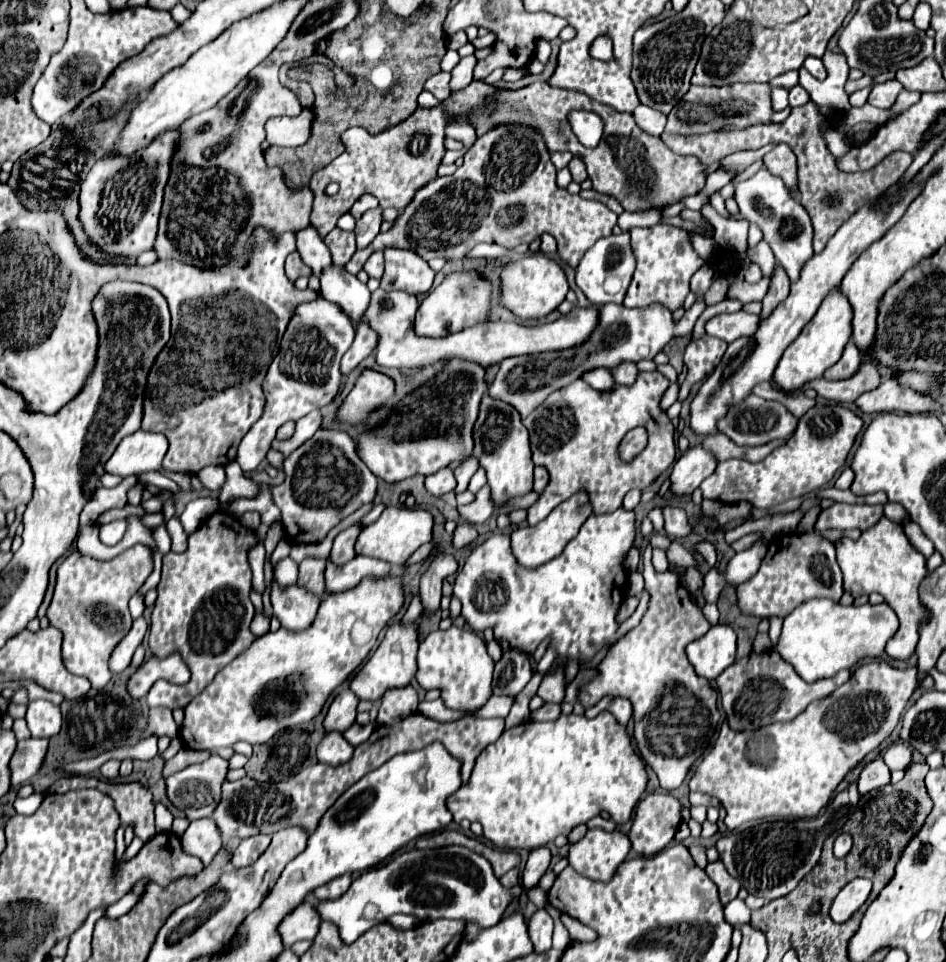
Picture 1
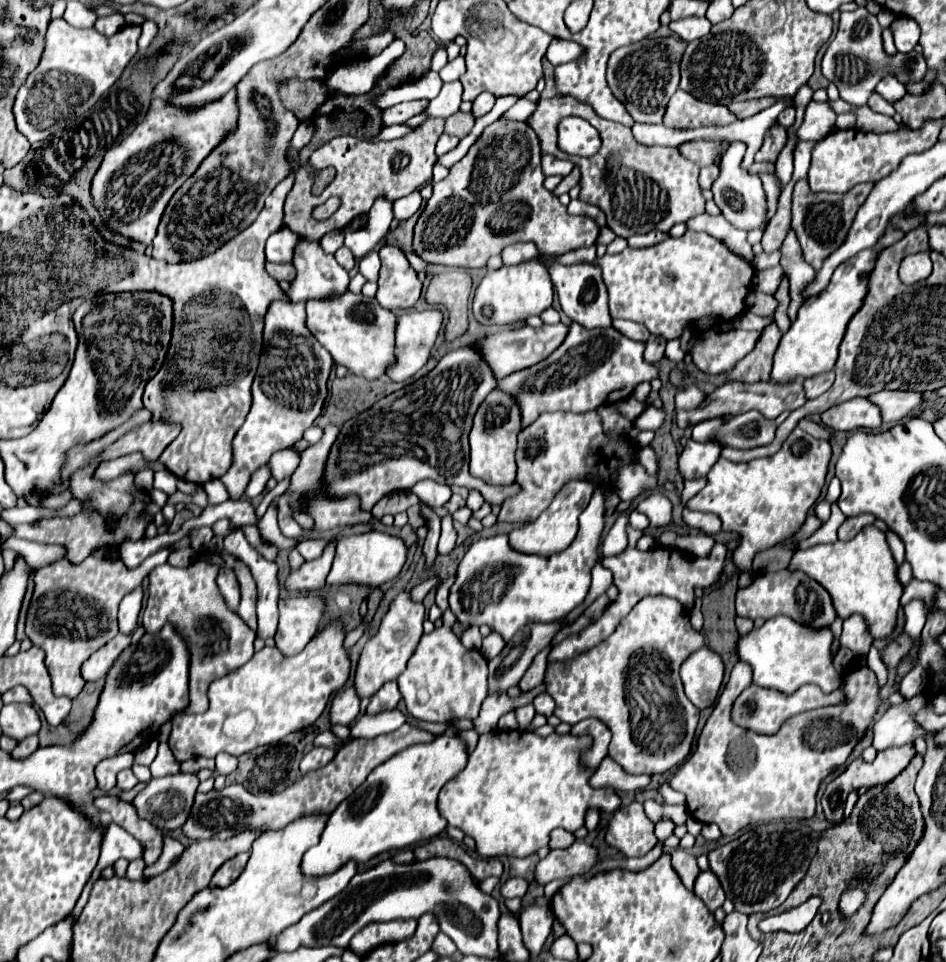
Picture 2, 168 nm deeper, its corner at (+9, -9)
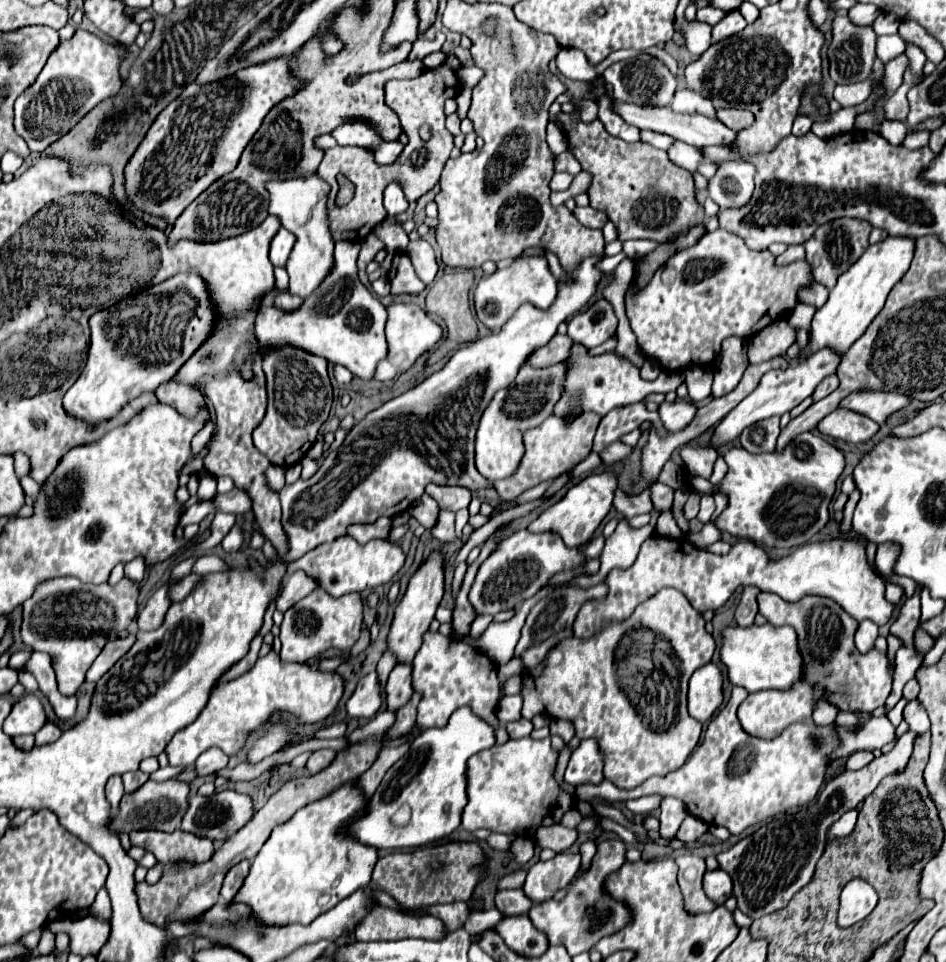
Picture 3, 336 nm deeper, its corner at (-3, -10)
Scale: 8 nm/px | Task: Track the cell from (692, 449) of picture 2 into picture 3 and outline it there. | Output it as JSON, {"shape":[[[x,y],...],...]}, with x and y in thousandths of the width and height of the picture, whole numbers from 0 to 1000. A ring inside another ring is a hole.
{"shape":[[[871,362],[871,364],[858,368],[852,374],[844,374],[841,380],[833,380],[831,385],[814,385],[814,387],[810,387],[805,391],[799,407],[789,412],[774,428],[770,428],[770,432],[765,432],[765,437],[761,437],[761,441],[755,445],[755,451],[751,455],[751,464],[759,468],[765,462],[772,462],[774,457],[778,457],[784,451],[784,447],[791,445],[793,441],[797,441],[799,437],[814,435],[814,432],[827,432],[829,428],[835,428],[850,414],[858,412],[860,403],[869,397],[869,393],[882,389],[886,378],[888,378],[888,370],[884,366],[879,366],[877,362]]]}

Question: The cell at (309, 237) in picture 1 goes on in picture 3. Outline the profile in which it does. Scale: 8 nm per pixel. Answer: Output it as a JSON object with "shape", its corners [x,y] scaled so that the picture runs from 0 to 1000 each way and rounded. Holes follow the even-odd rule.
{"shape":[[[296,237],[285,254],[285,272],[290,277],[300,277],[304,270],[304,262],[309,262],[309,254],[313,252],[313,245],[304,241],[302,237]]]}

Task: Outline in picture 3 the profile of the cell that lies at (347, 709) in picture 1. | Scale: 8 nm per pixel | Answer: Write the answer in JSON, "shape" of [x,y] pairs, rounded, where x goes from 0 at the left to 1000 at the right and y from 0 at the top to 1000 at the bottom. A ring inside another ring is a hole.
{"shape":[[[397,699],[385,703],[370,728],[366,730],[366,740],[370,746],[393,746],[402,736],[402,717]]]}

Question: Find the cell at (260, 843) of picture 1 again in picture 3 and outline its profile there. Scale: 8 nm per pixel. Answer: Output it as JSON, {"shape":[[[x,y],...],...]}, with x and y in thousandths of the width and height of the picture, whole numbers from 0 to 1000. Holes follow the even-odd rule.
{"shape":[[[256,894],[256,896],[252,896],[247,902],[243,902],[243,906],[241,906],[239,913],[237,913],[235,925],[233,925],[233,929],[235,929],[235,933],[237,933],[239,938],[243,938],[243,936],[249,931],[249,927],[254,925],[254,919],[256,919],[258,913],[262,911],[262,904],[264,904],[264,896],[262,896],[262,894]]]}

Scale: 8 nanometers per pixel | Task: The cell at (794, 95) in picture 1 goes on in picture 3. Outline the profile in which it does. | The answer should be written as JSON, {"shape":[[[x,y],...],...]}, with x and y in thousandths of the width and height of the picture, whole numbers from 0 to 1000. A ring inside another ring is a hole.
{"shape":[[[841,121],[837,139],[839,139],[839,141],[848,141],[848,139],[852,139],[852,137],[856,135],[856,131],[858,131],[858,125],[856,125],[854,121]]]}

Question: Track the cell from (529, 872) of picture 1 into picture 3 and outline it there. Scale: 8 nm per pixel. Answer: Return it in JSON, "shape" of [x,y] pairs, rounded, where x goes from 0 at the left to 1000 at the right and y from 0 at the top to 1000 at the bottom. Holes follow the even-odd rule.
{"shape":[[[552,923],[545,925],[529,925],[524,929],[524,944],[533,948],[533,952],[545,952],[545,950],[556,950],[564,938],[554,931]]]}

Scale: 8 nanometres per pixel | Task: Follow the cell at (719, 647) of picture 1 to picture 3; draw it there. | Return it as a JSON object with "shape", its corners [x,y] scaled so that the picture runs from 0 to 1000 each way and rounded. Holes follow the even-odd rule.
{"shape":[[[751,688],[742,694],[738,694],[729,705],[729,717],[727,717],[727,740],[740,748],[746,751],[757,736],[763,732],[765,701],[759,690]]]}

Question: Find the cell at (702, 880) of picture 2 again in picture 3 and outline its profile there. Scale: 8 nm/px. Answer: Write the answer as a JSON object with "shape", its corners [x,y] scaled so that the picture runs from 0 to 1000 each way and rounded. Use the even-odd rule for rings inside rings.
{"shape":[[[759,902],[755,906],[746,906],[744,909],[744,927],[755,940],[763,942],[774,931],[772,911],[763,902]]]}

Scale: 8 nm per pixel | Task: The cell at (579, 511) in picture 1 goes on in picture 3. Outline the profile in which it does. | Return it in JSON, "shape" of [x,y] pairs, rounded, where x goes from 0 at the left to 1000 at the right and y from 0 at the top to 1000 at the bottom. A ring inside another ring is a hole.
{"shape":[[[643,491],[638,493],[624,493],[617,499],[613,499],[611,503],[607,503],[598,516],[594,520],[590,520],[588,524],[584,524],[581,528],[577,528],[560,547],[560,553],[588,553],[592,555],[592,559],[596,561],[596,565],[600,570],[613,570],[617,565],[622,565],[626,561],[626,555],[630,553],[630,549],[634,547],[634,543],[638,541],[638,536],[643,534],[643,530],[647,528],[647,518],[649,518],[649,509],[651,509],[651,497]]]}

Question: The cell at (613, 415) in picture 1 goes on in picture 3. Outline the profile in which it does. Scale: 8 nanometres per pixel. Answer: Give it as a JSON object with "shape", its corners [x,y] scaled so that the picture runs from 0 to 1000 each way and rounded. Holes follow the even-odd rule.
{"shape":[[[615,428],[613,432],[600,437],[600,435],[590,435],[590,432],[579,432],[569,445],[562,445],[554,451],[554,462],[556,462],[556,472],[550,480],[550,486],[545,489],[543,495],[535,499],[524,499],[522,507],[529,514],[531,520],[543,520],[548,518],[554,509],[592,495],[596,489],[609,484],[615,480],[624,470],[626,470],[626,459],[630,445],[634,441],[634,432],[630,428]]]}

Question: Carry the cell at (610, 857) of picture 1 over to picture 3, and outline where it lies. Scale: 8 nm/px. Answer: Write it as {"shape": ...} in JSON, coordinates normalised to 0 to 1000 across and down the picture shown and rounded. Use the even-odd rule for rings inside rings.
{"shape":[[[592,886],[584,894],[567,896],[556,911],[554,927],[564,938],[575,938],[584,933],[592,923],[596,923],[613,904],[615,892],[609,886]]]}

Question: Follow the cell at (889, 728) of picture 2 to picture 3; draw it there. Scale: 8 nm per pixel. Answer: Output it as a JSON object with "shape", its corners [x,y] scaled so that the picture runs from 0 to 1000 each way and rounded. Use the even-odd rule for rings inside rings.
{"shape":[[[939,744],[922,746],[907,761],[892,757],[892,761],[888,761],[888,769],[890,769],[890,773],[879,784],[879,788],[890,788],[890,786],[896,786],[896,784],[907,782],[907,780],[932,778],[932,775],[947,769],[947,757],[939,748]]]}

